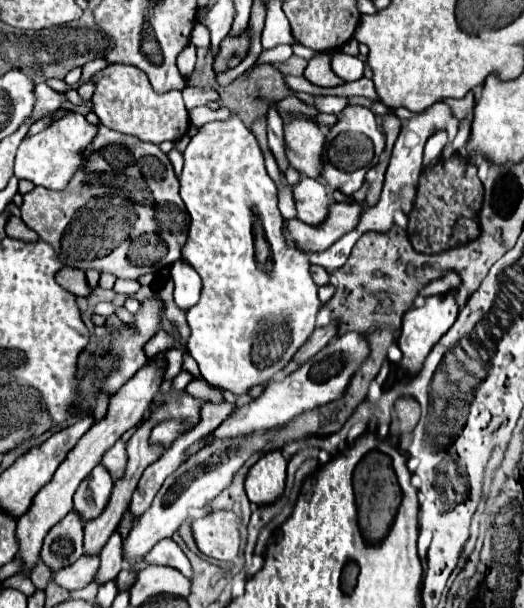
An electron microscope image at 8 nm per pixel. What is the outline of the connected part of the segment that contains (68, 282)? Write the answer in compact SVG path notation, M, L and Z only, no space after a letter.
M66 266L66 270L60 270L56 274L56 282L64 290L68 290L68 292L72 292L76 296L88 296L90 294L90 288L86 284L86 276L84 276L82 270L76 270L76 268L68 268Z

